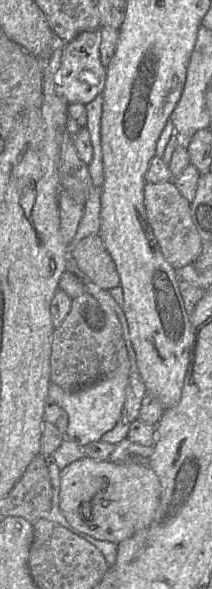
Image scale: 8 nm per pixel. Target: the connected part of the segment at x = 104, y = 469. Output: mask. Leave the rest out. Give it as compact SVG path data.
M79 459L60 472L59 507L67 522L93 538L119 544L150 524L158 508L161 485L144 459L114 463Z

